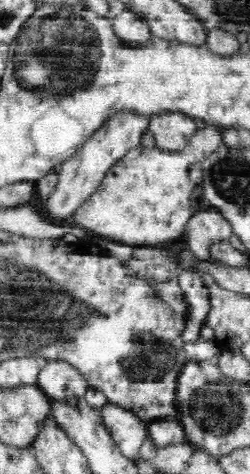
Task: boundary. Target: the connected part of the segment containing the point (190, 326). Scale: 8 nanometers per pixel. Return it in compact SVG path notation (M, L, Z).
M184 270L175 281L181 287L185 305L188 306L187 317L184 319L183 341L196 343L210 311L208 288L204 285L202 275L196 271Z

